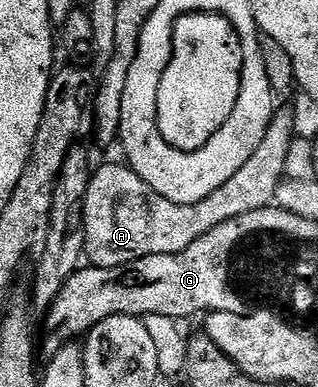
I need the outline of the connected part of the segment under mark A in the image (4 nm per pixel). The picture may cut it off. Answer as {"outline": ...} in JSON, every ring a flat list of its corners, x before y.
{"outline":[[275,113,260,148,256,148,248,164,244,164,244,168,240,168,240,172,236,172,236,176,232,176,228,184,216,188,212,196,204,196,204,200,200,200,195,206,172,204,172,200,164,200,164,196,148,188,148,184,144,184,144,180,140,180,140,176,136,176,136,172,130,169,129,165,117,166,114,162,108,163,107,166,99,165,92,176,92,184,88,184,88,192,84,196,85,261,91,266,116,268,132,260,140,260,144,256,184,252,184,248,196,244,196,240,200,240,202,234,212,232,212,228,228,220,236,220,236,216,244,216,244,212,256,212,271,205,278,191,278,185,286,178,286,161,295,137,293,113]]}

